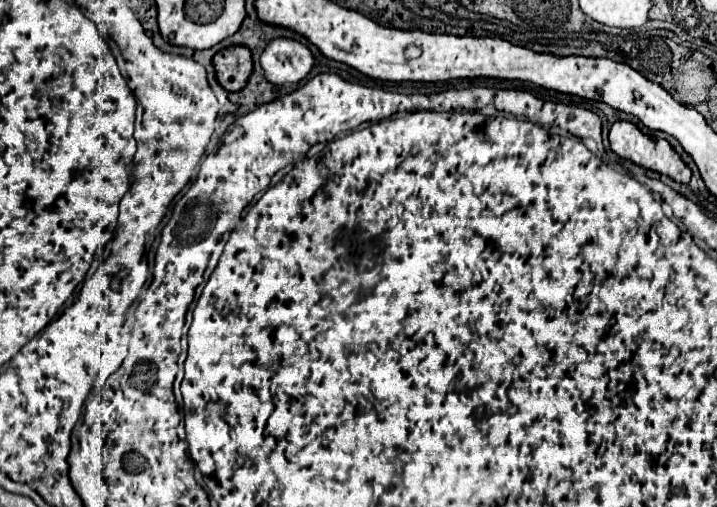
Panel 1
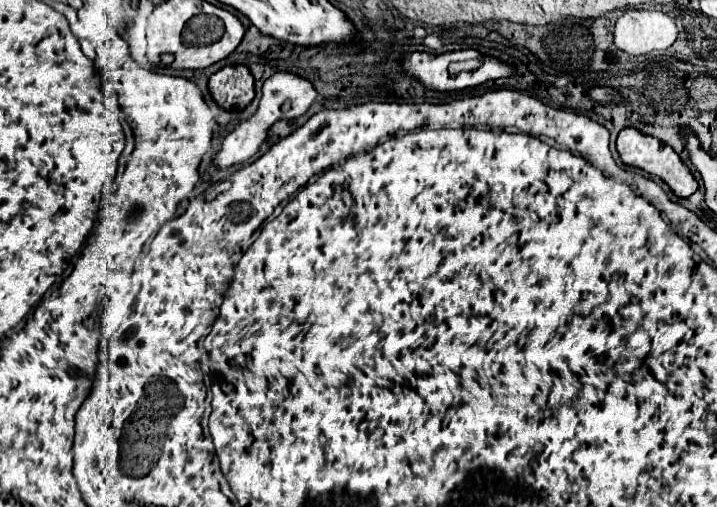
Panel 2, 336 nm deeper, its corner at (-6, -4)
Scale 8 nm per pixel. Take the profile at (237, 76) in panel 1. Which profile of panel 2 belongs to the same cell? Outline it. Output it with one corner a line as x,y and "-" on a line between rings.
226,65
210,81
212,99
226,111
242,111
254,99
254,77
244,65

